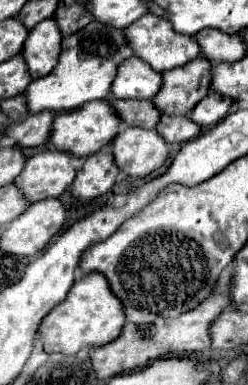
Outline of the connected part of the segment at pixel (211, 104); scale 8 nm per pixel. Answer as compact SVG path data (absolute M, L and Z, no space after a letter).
M207 94L189 114L189 118L203 126L203 128L209 128L213 124L217 124L219 120L223 120L227 116L231 108L231 98L229 96L219 96L219 94Z

